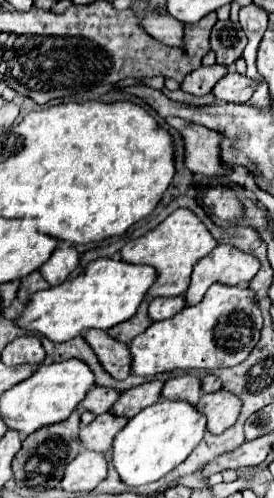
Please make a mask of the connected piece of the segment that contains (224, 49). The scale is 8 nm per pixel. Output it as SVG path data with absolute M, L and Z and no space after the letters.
M216 22L210 36L212 50L216 52L216 62L222 66L232 66L246 48L246 34L238 22Z

